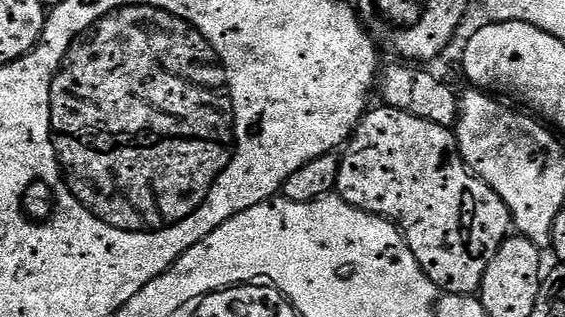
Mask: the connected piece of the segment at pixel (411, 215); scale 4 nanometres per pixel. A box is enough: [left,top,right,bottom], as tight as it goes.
[336,105,512,295]

